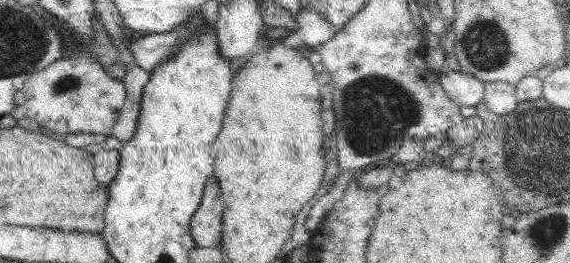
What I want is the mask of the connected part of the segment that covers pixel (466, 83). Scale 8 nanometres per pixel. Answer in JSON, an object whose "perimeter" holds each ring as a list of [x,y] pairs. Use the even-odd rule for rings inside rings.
{"perimeter":[[[442,68],[436,74],[436,78],[446,95],[457,106],[469,104],[475,107],[476,103],[483,99],[482,83],[472,74]]]}

